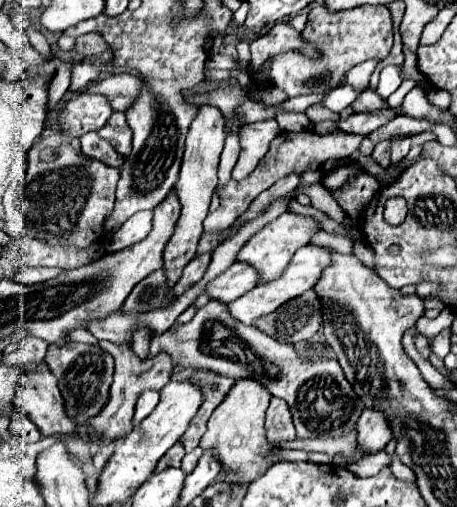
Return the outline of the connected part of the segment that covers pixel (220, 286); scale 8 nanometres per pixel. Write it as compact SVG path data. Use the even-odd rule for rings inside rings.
M234 263L222 275L208 281L204 287L204 293L210 299L228 305L228 303L236 301L238 297L242 297L252 287L256 287L256 281L258 281L258 275L256 275L256 271L252 271L250 265Z

